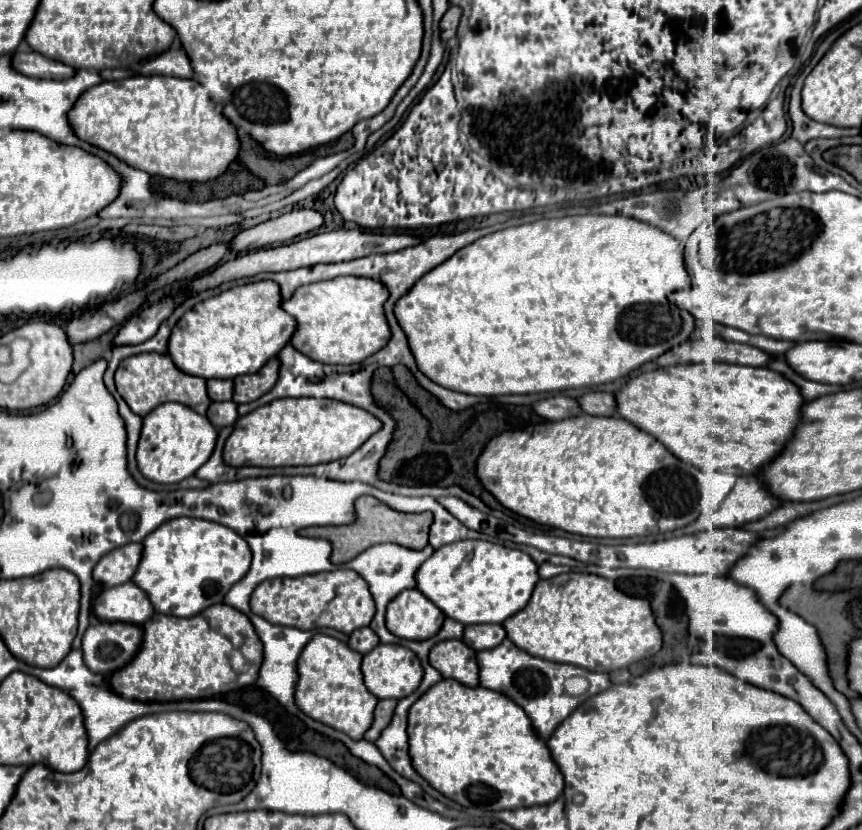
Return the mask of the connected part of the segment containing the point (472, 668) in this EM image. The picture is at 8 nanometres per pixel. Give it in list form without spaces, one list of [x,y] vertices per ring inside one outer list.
[[[462,639],[436,643],[430,651],[430,665],[442,677],[456,679],[458,683],[464,683],[466,687],[478,685],[476,653]]]

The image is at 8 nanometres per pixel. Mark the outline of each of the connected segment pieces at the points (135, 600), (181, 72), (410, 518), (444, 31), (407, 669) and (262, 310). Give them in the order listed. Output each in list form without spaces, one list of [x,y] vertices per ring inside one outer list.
[[[134,583],[104,589],[100,595],[96,595],[92,611],[102,621],[122,621],[134,625],[142,625],[152,617],[148,597]]]
[[[170,49],[164,51],[150,61],[142,65],[138,71],[140,75],[170,75],[170,77],[180,77],[180,79],[192,79],[192,67],[182,49]]]
[[[358,497],[354,501],[354,509],[356,509],[356,521],[350,525],[328,525],[328,527],[306,527],[300,529],[298,533],[302,537],[322,537],[326,541],[332,543],[332,555],[330,561],[334,565],[342,565],[348,563],[350,559],[354,559],[356,555],[360,555],[362,551],[366,551],[372,545],[378,543],[396,543],[408,549],[424,549],[428,545],[428,529],[432,525],[432,515],[426,513],[418,513],[418,515],[410,515],[410,513],[398,513],[394,509],[390,509],[388,505],[380,503],[376,497]]]
[[[450,7],[446,11],[446,15],[442,17],[442,21],[440,21],[440,39],[442,39],[442,43],[446,43],[448,39],[452,39],[456,35],[460,15],[462,15],[460,7]]]
[[[380,643],[370,653],[364,655],[362,675],[364,675],[364,685],[378,699],[402,699],[404,695],[410,695],[412,691],[416,691],[424,671],[422,671],[420,661],[416,659],[416,655],[412,651],[408,651],[406,647]]]
[[[258,281],[232,287],[210,297],[174,325],[168,355],[180,371],[202,379],[234,379],[260,371],[264,363],[278,355],[296,331],[294,319],[280,307],[280,287],[274,281]]]

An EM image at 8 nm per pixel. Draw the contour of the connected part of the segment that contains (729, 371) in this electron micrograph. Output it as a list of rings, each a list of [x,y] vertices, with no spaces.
[[[678,363],[656,371],[640,373],[616,393],[616,413],[654,435],[672,455],[702,471],[730,467],[736,475],[756,475],[762,465],[774,459],[790,439],[800,421],[804,399],[796,385],[768,367],[746,367],[730,363]]]

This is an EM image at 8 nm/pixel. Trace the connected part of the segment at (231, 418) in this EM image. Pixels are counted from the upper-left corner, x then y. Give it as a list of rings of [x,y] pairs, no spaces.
[[[224,401],[224,403],[212,403],[208,407],[208,413],[206,413],[208,421],[220,429],[220,427],[230,427],[234,425],[234,421],[238,419],[238,413],[236,413],[236,403],[232,401]]]

